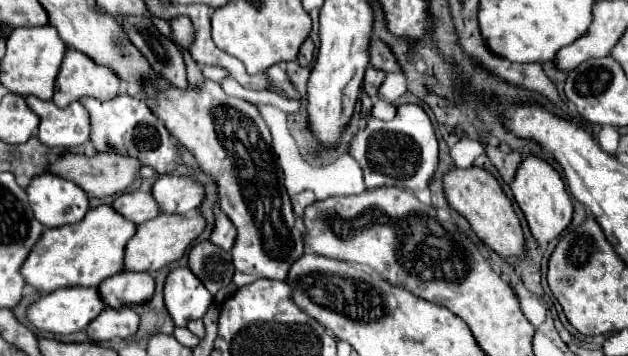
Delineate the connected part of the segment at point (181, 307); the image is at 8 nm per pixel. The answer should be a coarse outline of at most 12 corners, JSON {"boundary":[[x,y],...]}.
{"boundary":[[172,269],[164,301],[176,327],[202,319],[212,295],[188,269]]}

